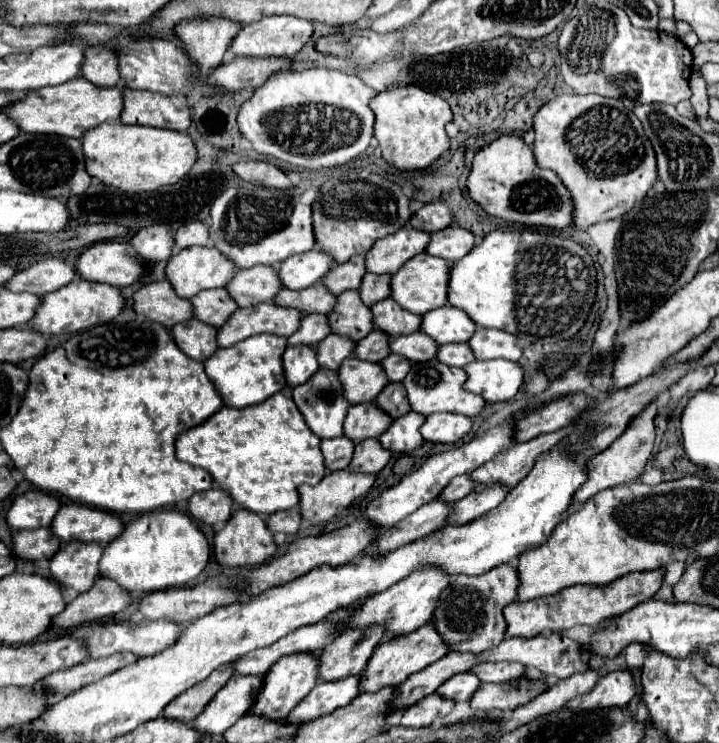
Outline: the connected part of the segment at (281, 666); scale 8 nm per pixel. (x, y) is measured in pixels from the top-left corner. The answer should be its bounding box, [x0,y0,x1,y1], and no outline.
[252,653,318,721]

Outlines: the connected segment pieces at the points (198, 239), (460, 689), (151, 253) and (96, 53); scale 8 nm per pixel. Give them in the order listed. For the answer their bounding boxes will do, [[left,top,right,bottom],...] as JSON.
[[176,221,210,249],[438,673,480,701],[130,223,174,263],[80,45,120,87]]

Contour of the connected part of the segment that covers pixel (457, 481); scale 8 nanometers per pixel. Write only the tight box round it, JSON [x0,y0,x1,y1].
[440,475,476,503]

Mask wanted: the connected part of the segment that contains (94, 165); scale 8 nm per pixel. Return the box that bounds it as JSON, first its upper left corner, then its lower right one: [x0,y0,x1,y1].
[82,123,196,193]

